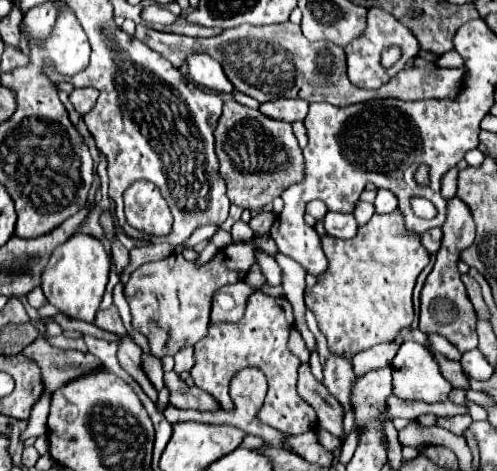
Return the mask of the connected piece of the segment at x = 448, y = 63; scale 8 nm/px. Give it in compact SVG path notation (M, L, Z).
M449 51L449 53L443 53L441 57L435 59L435 65L437 67L461 67L463 65L463 59L459 57L457 51Z

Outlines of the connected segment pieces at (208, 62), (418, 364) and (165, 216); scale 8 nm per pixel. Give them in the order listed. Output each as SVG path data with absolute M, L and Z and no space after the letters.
M191 53L191 57L187 57L185 63L189 67L189 77L197 85L207 87L217 93L233 93L235 91L231 81L225 77L219 61L215 61L213 57L207 57L207 53Z
M407 341L401 345L401 349L397 351L393 363L393 393L405 401L425 401L425 403L437 403L437 401L445 401L447 395L451 393L451 383L441 375L439 363L433 355L433 351L429 351L425 345Z
M135 181L123 194L127 222L149 235L167 235L171 231L171 209L151 181Z

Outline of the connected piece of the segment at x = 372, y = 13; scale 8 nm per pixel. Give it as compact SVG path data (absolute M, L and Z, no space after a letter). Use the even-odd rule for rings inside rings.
M369 9L369 15L367 15L367 29L365 33L351 41L347 47L345 47L345 53L347 53L347 67L349 67L349 81L361 89L379 89L381 85L385 85L395 73L399 73L403 69L403 65L407 63L407 59L415 57L419 51L419 43L417 39L411 35L411 31L401 25L391 13L383 11L383 9ZM391 45L397 45L401 47L401 59L393 65L393 67L383 67L381 65L381 53L391 47Z

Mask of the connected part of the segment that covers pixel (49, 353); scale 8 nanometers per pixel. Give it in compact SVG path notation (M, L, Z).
M37 337L27 349L23 349L21 355L31 357L41 367L43 385L47 393L53 393L63 383L85 375L101 365L95 355L71 349L57 349L49 345L43 337Z

